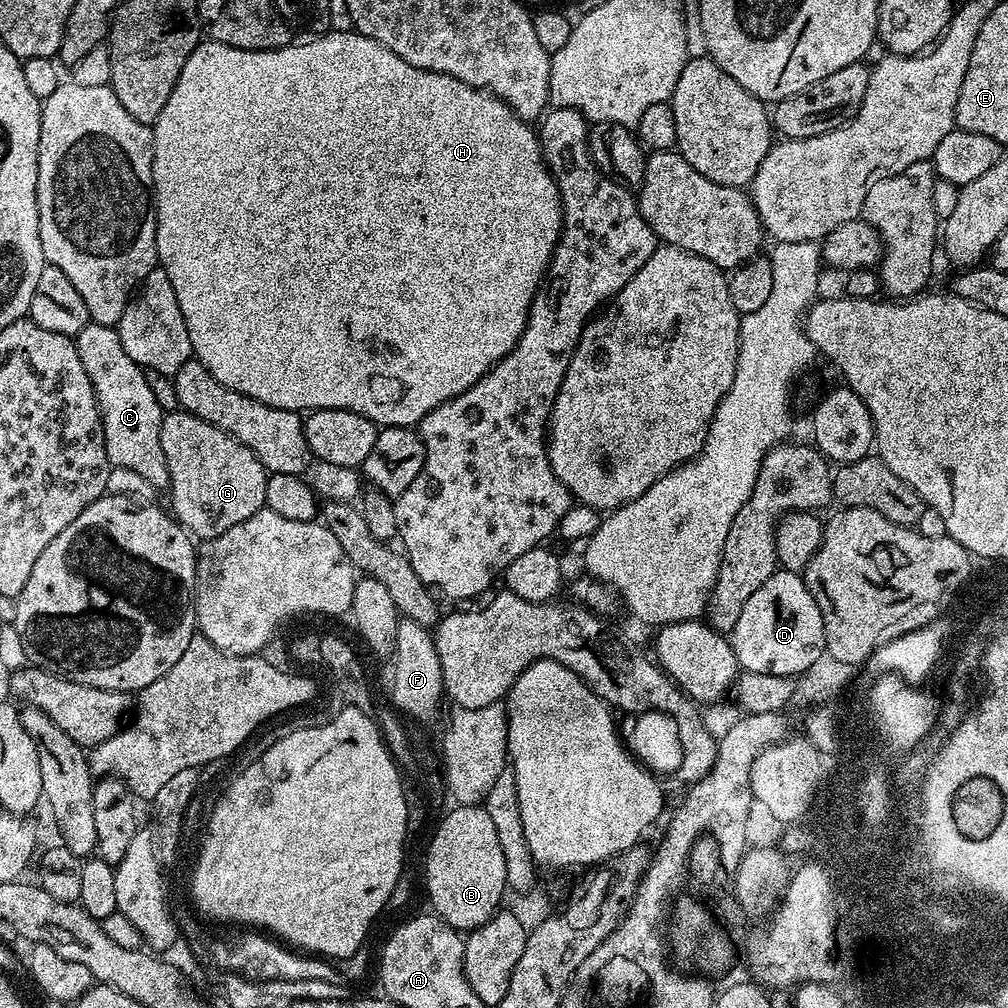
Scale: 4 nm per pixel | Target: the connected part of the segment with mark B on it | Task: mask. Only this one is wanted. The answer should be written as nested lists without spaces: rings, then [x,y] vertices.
[[[452,806],[441,818],[440,825],[428,844],[428,853],[424,856],[424,884],[428,887],[431,911],[457,930],[471,930],[482,926],[501,907],[500,899],[506,895],[508,887],[506,861],[494,823],[482,806]]]

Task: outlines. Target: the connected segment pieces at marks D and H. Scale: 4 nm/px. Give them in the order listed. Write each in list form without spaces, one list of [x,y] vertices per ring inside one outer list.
[[[777,570],[770,578],[766,578],[766,582],[762,582],[762,586],[758,586],[758,590],[746,598],[746,606],[742,606],[742,614],[738,614],[738,622],[734,622],[734,630],[730,633],[730,643],[737,665],[745,672],[796,678],[813,666],[819,656],[826,652],[824,619],[818,610],[818,602],[814,602],[810,590],[804,584],[803,575]]]
[[[325,31],[319,36],[305,39],[298,44],[285,48],[267,48],[267,50],[242,50],[234,46],[226,46],[217,40],[201,39],[196,48],[186,58],[186,66],[182,66],[182,74],[178,74],[178,82],[174,82],[174,90],[170,90],[170,98],[166,98],[166,106],[162,106],[162,114],[158,114],[156,123],[151,125],[154,138],[152,151],[152,203],[156,209],[156,258],[158,266],[166,270],[166,278],[170,278],[170,286],[174,286],[174,298],[178,298],[178,310],[182,310],[182,319],[186,321],[186,334],[190,334],[192,355],[224,388],[234,390],[238,394],[246,394],[258,402],[266,402],[266,406],[278,406],[282,410],[303,413],[305,410],[317,408],[337,408],[338,410],[354,410],[354,414],[362,414],[362,418],[370,418],[378,426],[385,428],[410,428],[419,425],[420,419],[430,410],[442,406],[442,402],[453,400],[458,394],[470,390],[474,382],[482,379],[518,342],[522,330],[528,321],[528,311],[532,299],[540,289],[540,281],[548,270],[548,264],[560,241],[560,229],[564,226],[564,210],[560,206],[560,191],[556,179],[548,171],[548,164],[540,149],[540,137],[537,129],[529,121],[524,120],[509,104],[503,104],[497,96],[483,92],[481,88],[466,86],[448,74],[438,74],[430,70],[422,70],[418,66],[410,66],[410,62],[402,62],[394,50],[386,50],[378,42],[366,38],[361,32]]]

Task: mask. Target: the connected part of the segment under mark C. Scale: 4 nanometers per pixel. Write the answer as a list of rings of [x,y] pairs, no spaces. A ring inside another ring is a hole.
[[[89,322],[74,338],[78,359],[90,378],[94,398],[100,411],[104,427],[106,458],[111,467],[126,466],[142,474],[158,490],[167,489],[168,467],[166,454],[162,454],[160,431],[166,413],[158,406],[150,391],[150,382],[144,377],[145,369],[139,368],[122,347],[119,331],[113,326],[102,326]]]

